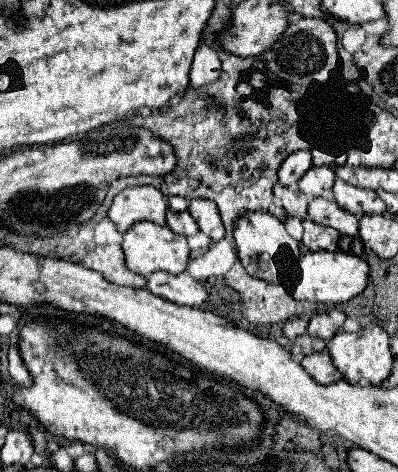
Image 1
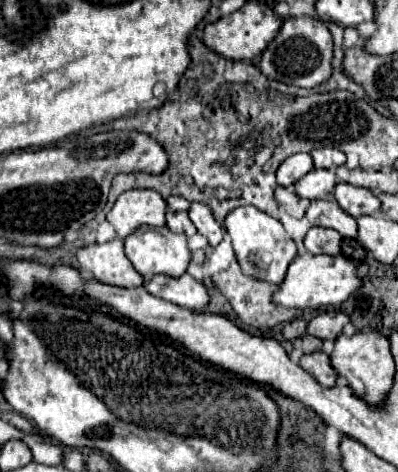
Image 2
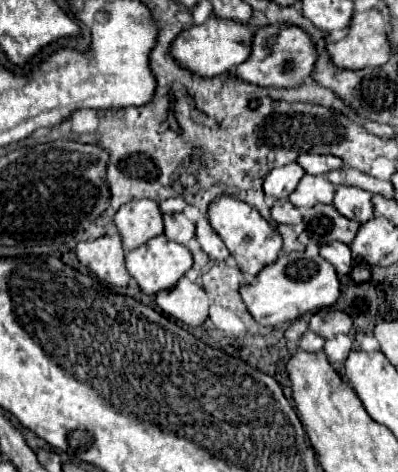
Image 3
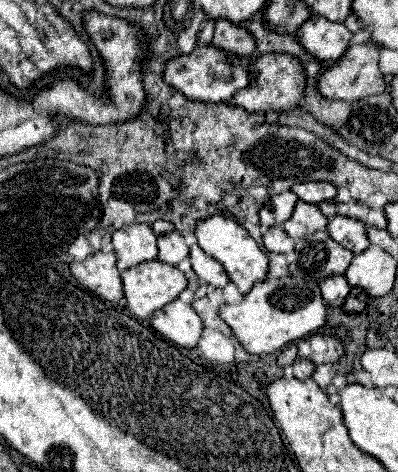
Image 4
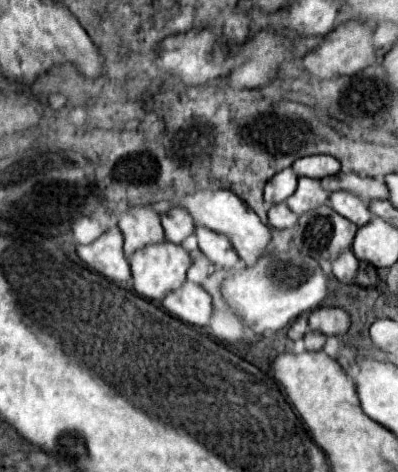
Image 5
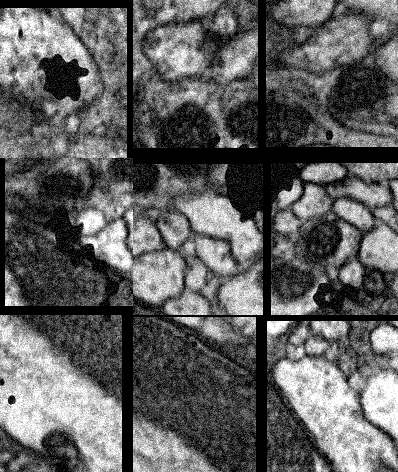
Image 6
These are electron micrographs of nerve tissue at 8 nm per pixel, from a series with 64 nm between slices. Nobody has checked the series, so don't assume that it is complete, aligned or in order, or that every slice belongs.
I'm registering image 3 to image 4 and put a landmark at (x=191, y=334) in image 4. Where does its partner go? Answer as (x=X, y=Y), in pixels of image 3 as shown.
(x=200, y=312)

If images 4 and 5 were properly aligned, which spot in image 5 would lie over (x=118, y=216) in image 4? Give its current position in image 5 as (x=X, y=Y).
(x=122, y=197)

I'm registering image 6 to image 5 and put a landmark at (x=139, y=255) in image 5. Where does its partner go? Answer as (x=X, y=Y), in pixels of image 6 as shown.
(x=137, y=261)

